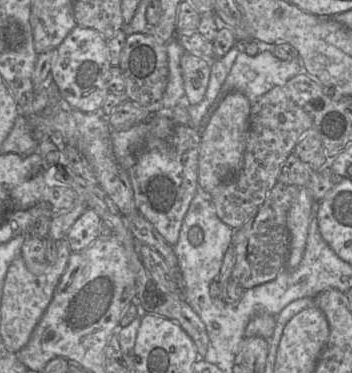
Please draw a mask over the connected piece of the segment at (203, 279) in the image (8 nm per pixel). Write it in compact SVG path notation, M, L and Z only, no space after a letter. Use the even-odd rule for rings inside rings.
M198 189L184 217L179 240L173 249L183 279L183 298L199 316L200 311L204 313L209 309L205 307L206 303L215 303L217 299L210 294L210 284L219 276L225 253L232 245L234 231L218 217L210 194ZM194 226L199 226L204 234L203 242L199 246L192 245L188 239L188 232Z

